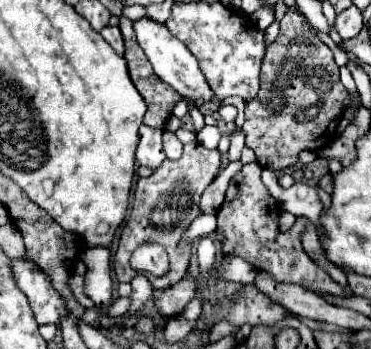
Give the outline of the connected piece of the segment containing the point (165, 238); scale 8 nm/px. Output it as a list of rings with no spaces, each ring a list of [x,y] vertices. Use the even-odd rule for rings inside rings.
[[[190,141],[184,145],[184,155],[178,161],[170,161],[164,159],[164,163],[160,167],[154,169],[154,173],[150,177],[142,177],[136,185],[136,193],[134,193],[134,207],[132,207],[132,215],[126,223],[126,227],[122,229],[122,237],[120,237],[120,245],[118,251],[114,255],[114,271],[118,281],[126,281],[130,283],[132,277],[136,275],[136,271],[130,269],[130,255],[134,253],[136,247],[140,247],[142,243],[160,243],[168,255],[170,255],[170,273],[164,277],[154,277],[148,275],[148,281],[152,283],[154,289],[164,289],[168,285],[178,283],[188,269],[188,261],[190,261],[190,249],[180,249],[178,243],[182,239],[182,233],[186,231],[186,227],[198,217],[200,213],[200,197],[204,193],[204,189],[214,181],[214,177],[218,175],[222,165],[222,155],[218,149],[210,151],[206,147],[202,147],[198,141]],[[170,213],[170,223],[164,223],[162,215]]]

